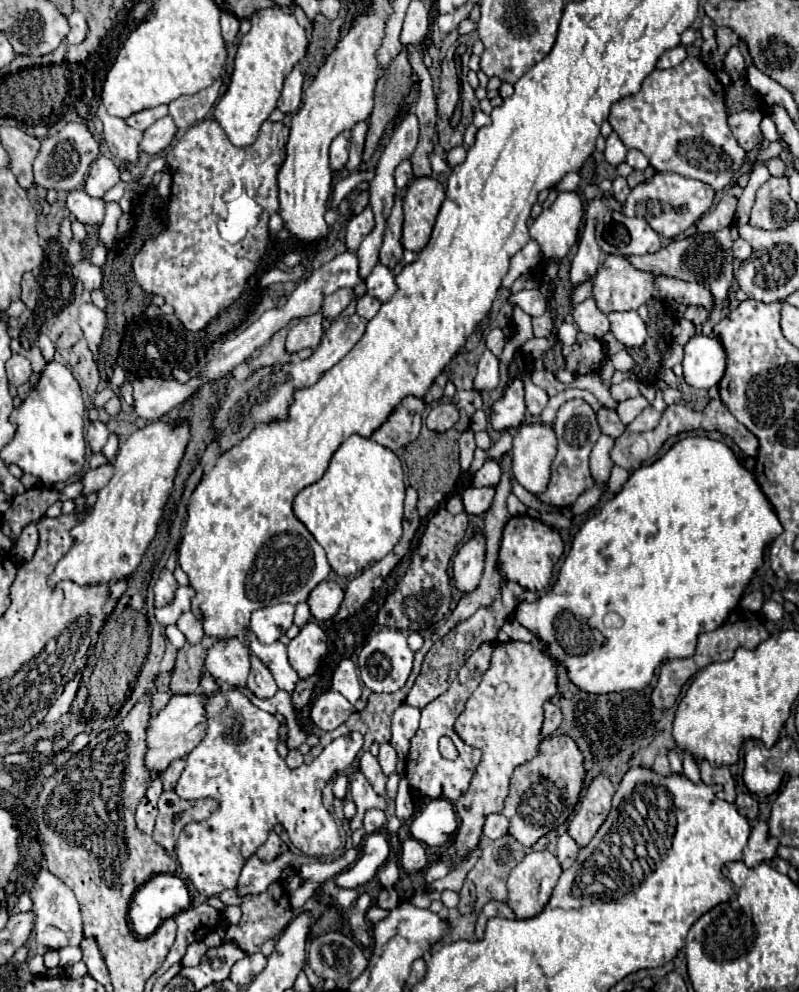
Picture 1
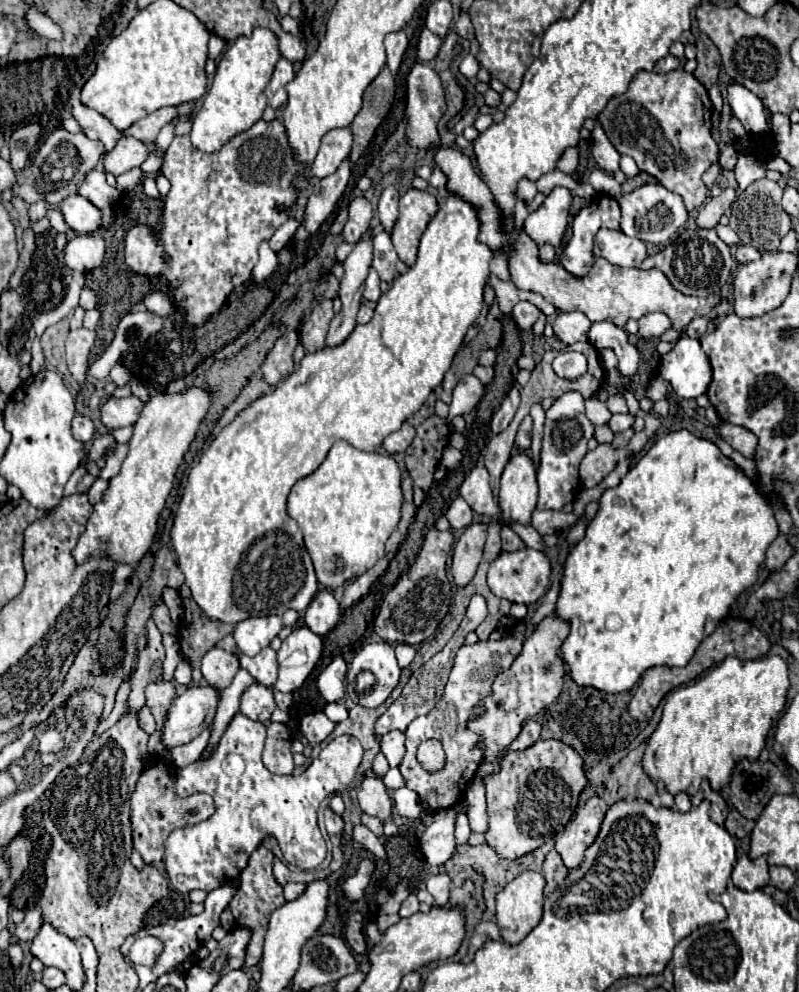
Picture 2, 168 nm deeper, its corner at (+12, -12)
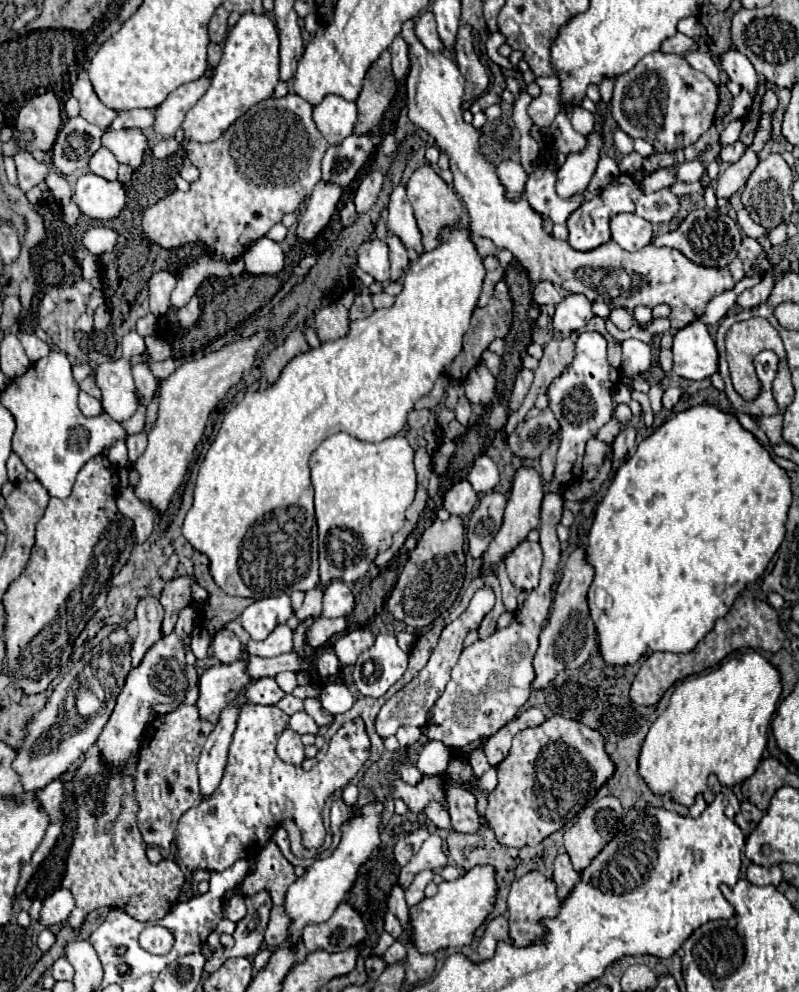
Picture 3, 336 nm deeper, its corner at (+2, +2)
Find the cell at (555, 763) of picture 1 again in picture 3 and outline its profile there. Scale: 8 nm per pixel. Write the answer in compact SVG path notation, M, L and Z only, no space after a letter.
M554 716L536 728L526 728L518 732L512 740L510 754L498 764L498 786L490 792L486 818L502 846L522 848L542 842L546 836L564 828L574 816L588 804L590 798L606 784L614 774L614 762L604 750L604 738L600 732L586 728L578 720Z

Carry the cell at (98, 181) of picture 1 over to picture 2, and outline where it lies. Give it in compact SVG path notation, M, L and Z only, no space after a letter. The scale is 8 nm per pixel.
M92 170L86 174L84 182L78 188L78 194L88 198L96 208L106 208L106 206L114 206L120 192L112 186L106 184L106 176L100 170Z

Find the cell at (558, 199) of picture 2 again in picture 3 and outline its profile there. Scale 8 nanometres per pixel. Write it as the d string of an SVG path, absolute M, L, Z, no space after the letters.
M590 132L586 136L586 146L582 152L566 154L566 162L558 168L558 180L556 180L556 192L560 198L570 198L586 190L592 174L596 172L602 144L604 144L602 134Z

